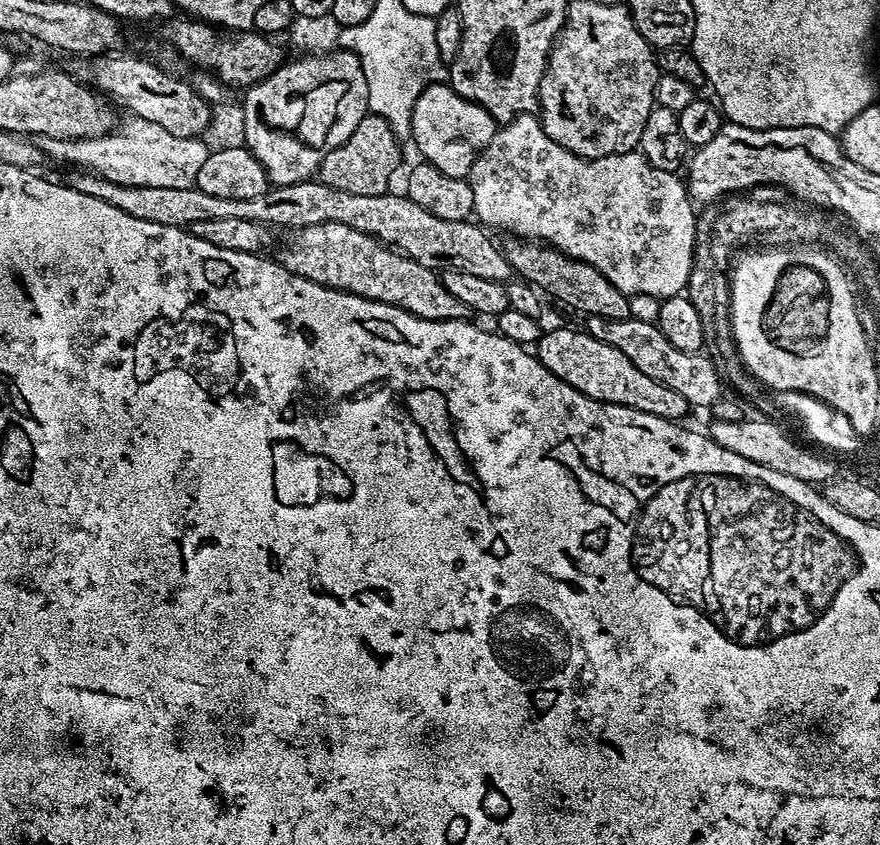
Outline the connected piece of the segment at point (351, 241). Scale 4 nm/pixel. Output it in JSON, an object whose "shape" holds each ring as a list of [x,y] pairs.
{"shape":[[[322,222],[318,226],[295,229],[289,236],[292,237],[285,242],[284,249],[278,255],[278,263],[310,282],[367,300],[393,304],[427,320],[462,320],[469,315],[468,307],[454,298],[449,290],[442,290],[442,286],[428,284],[426,278],[420,278],[420,265],[414,266],[414,260],[406,256],[406,262],[402,262],[403,252],[388,247],[381,240],[375,240],[370,234],[362,234],[362,230],[354,230],[354,226],[342,226],[342,222]]]}

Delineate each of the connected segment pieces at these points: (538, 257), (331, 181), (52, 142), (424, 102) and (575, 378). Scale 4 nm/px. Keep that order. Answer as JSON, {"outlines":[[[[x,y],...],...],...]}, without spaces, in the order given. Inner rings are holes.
{"outlines":[[[[514,238],[507,242],[504,246],[505,256],[513,271],[541,293],[552,296],[560,303],[582,313],[582,316],[604,317],[607,320],[621,320],[630,316],[628,297],[588,263],[571,259],[555,248],[526,238]]],[[[365,116],[363,127],[369,128],[368,144],[363,140],[363,135],[357,134],[324,155],[318,173],[321,184],[346,190],[350,194],[382,194],[389,191],[388,183],[392,180],[392,171],[400,160],[401,141],[380,116]]],[[[127,115],[121,119],[122,133],[113,131],[90,139],[54,139],[35,137],[45,157],[66,162],[68,166],[92,171],[119,185],[191,188],[196,183],[199,167],[206,162],[210,149],[199,137],[179,138],[146,118]]],[[[433,82],[424,87],[422,94],[418,94],[418,102],[414,102],[410,140],[416,143],[417,150],[424,155],[421,157],[427,163],[438,166],[442,174],[450,174],[450,178],[465,178],[470,166],[474,166],[480,151],[488,145],[490,138],[494,138],[497,127],[496,119],[480,104],[462,98],[462,94],[454,91],[452,85],[447,82]]],[[[579,327],[576,328],[552,328],[550,330],[548,328],[535,343],[534,355],[542,362],[542,366],[546,366],[546,370],[550,370],[550,374],[574,386],[574,390],[600,401],[601,404],[627,406],[634,410],[642,410],[646,414],[654,414],[658,418],[677,422],[685,419],[683,416],[690,412],[690,406],[686,398],[682,398],[682,394],[677,394],[675,390],[670,390],[670,386],[662,386],[662,382],[654,382],[654,378],[642,374],[642,370],[638,370],[638,366],[634,366],[634,362],[630,362],[630,358],[626,358],[622,350],[614,350],[614,346],[606,346],[606,342],[598,342],[598,338],[594,338]]]]}

